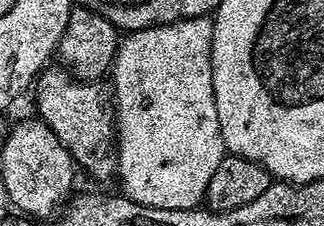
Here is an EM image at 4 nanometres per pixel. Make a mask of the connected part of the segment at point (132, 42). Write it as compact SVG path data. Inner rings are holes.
M207 16L186 18L184 20L170 22L168 24L152 23L149 29L136 29L129 37L121 36L116 46L116 58L112 60L112 68L110 70L110 78L112 77L112 89L110 88L111 96L114 98L114 116L116 118L116 135L114 138L114 169L118 174L120 173L120 185L123 196L129 197L134 203L142 203L149 205L155 209L195 209L205 200L208 192L208 184L214 175L214 171L218 171L218 163L222 163L222 159L226 155L224 147L224 140L220 134L218 127L218 107L214 99L214 83L212 82L212 22Z

